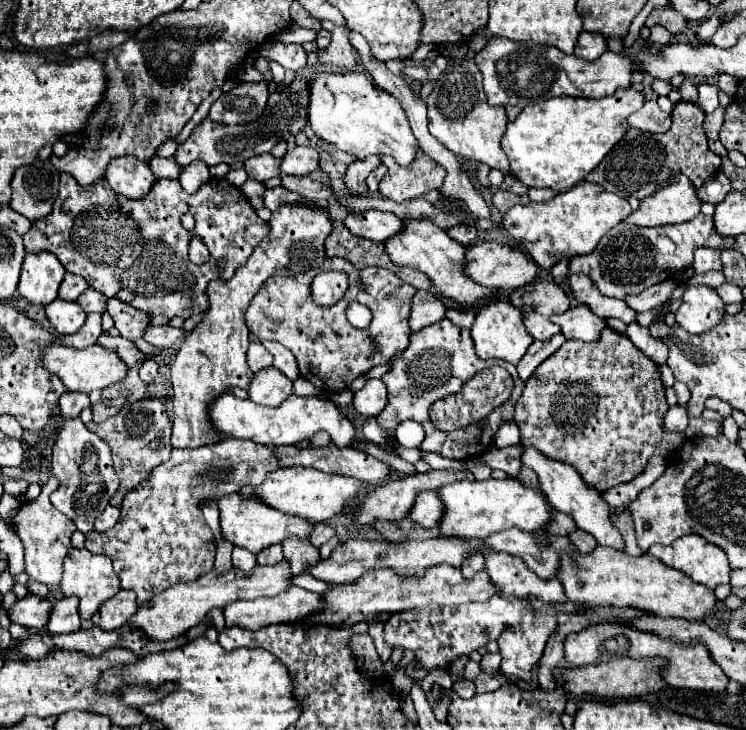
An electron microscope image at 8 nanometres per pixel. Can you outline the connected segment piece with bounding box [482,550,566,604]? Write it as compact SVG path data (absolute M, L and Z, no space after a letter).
M486 550L482 552L488 574L498 586L500 596L532 596L544 604L564 602L566 594L558 578L538 578L520 558Z

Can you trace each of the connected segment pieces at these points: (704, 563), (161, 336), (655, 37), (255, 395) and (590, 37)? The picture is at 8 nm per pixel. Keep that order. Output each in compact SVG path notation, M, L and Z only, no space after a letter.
M696 534L682 536L672 544L654 544L648 552L666 566L684 570L694 582L708 588L730 582L730 566L724 550Z
M152 326L152 328L148 328L148 334L144 336L144 340L154 344L156 348L170 348L172 344L180 342L182 338L186 338L186 330L174 328L174 326Z
M656 25L650 29L650 40L655 43L656 45L659 45L661 47L671 44L671 39L673 36L668 30L663 28L663 26Z
M274 366L258 370L248 390L250 400L264 406L280 406L290 394L292 394L292 380L288 380Z
M580 32L576 48L574 48L574 56L584 58L588 62L596 60L600 54L604 54L606 48L606 38L602 34L592 34L592 32Z

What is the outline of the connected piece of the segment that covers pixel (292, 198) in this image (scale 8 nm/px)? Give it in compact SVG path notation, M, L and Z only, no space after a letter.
M278 186L278 188L272 188L272 190L266 190L266 194L262 196L264 198L264 206L270 208L270 210L278 210L282 204L302 204L302 196L296 194L296 192L290 192L286 190L284 186Z

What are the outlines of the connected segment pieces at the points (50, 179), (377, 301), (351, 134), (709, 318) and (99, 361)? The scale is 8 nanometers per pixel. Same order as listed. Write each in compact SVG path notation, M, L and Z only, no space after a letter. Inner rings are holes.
M34 162L16 170L12 180L12 200L10 208L18 210L30 222L44 218L54 200L58 198L60 172L52 162Z
M326 258L322 264L322 270L340 270L346 272L350 276L350 286L348 292L344 294L344 298L330 308L318 308L314 318L312 318L312 298L310 298L310 282L316 276L318 270L308 270L302 274L294 274L294 276L272 276L268 278L268 282L264 282L264 286L258 290L258 294L252 298L248 310L246 310L246 324L250 328L250 332L258 338L258 340L272 340L272 342L280 342L284 344L298 360L300 366L300 376L310 380L316 388L320 388L322 392L328 394L336 394L342 390L348 390L348 386L362 374L366 374L370 368L378 366L378 364L386 364L398 354L404 352L406 346L410 344L410 330L408 330L408 310L410 310L410 302L412 296L416 294L416 290L412 286L408 286L406 282L400 282L400 278L396 278L396 274L392 274L390 270L384 268L364 268L358 270L356 266L352 266L348 260L344 258ZM350 302L360 302L364 306L368 306L372 310L372 322L368 328L358 330L354 328L348 318L346 318L346 308Z
M314 72L308 82L308 124L318 138L354 154L356 158L388 154L396 158L398 164L408 166L418 148L400 102L392 98L392 94L380 90L362 72Z
M690 286L682 296L682 306L676 310L676 322L688 334L704 334L716 328L726 316L726 304L710 286Z
M62 344L46 346L44 366L52 370L52 374L56 374L64 382L64 386L68 386L68 390L84 392L84 394L90 394L94 390L104 390L112 384L118 384L128 374L128 366L124 364L124 360L114 350L108 350L100 344L88 346L84 350L70 350L68 346L62 346Z

